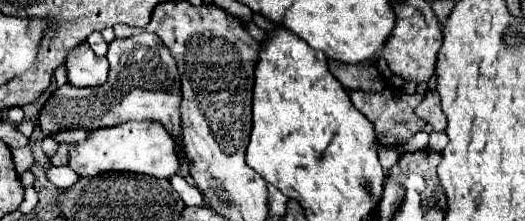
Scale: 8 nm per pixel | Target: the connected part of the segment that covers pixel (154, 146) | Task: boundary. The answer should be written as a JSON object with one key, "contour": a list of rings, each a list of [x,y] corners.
{"contour":[[[142,121],[142,123],[122,123],[114,127],[104,127],[94,131],[84,143],[74,143],[70,147],[70,163],[78,175],[92,177],[94,173],[104,171],[132,171],[146,173],[152,177],[170,179],[180,171],[180,157],[176,153],[176,141],[166,131],[166,127],[158,121]]]}

